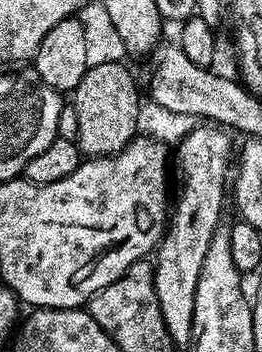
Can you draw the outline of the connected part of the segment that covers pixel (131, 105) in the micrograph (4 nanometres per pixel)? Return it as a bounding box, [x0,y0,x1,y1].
[71,61,140,158]

